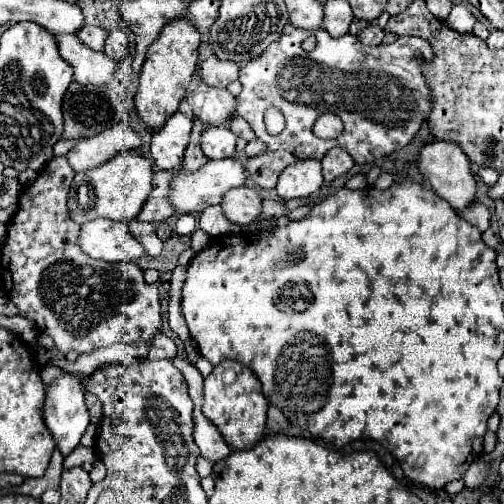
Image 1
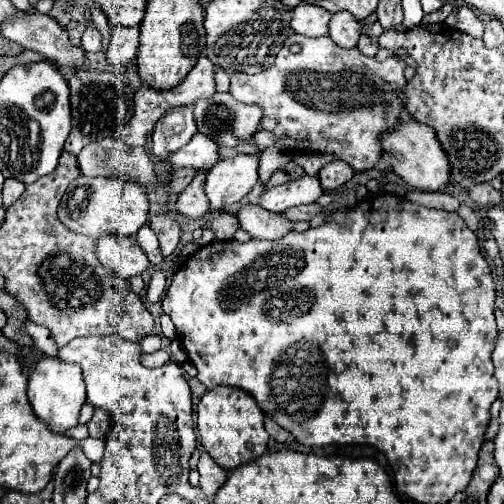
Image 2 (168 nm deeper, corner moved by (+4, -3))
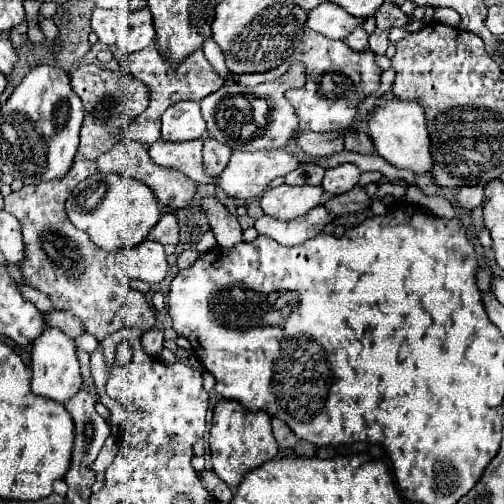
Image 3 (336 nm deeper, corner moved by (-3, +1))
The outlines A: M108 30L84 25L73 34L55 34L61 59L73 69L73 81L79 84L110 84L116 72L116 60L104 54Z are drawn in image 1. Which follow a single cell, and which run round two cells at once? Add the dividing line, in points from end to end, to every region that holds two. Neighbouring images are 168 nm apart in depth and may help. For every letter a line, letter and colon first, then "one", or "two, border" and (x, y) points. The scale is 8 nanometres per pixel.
A: two, border (77, 33), (76, 35), (86, 45), (94, 50), (102, 51)

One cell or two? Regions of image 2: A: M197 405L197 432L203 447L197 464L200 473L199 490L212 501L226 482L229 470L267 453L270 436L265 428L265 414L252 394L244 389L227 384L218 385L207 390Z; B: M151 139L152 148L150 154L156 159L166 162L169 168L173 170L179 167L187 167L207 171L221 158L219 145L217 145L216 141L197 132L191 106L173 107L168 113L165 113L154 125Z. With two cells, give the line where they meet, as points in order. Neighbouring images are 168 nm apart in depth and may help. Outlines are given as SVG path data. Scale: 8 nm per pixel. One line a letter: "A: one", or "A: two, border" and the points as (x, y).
A: two, border (203, 450), (216, 461), (228, 470)
B: two, border (197, 132), (186, 144), (175, 150), (166, 159), (166, 162)

